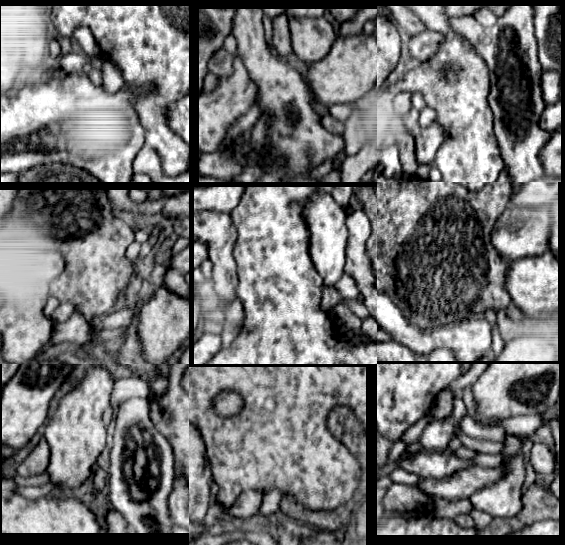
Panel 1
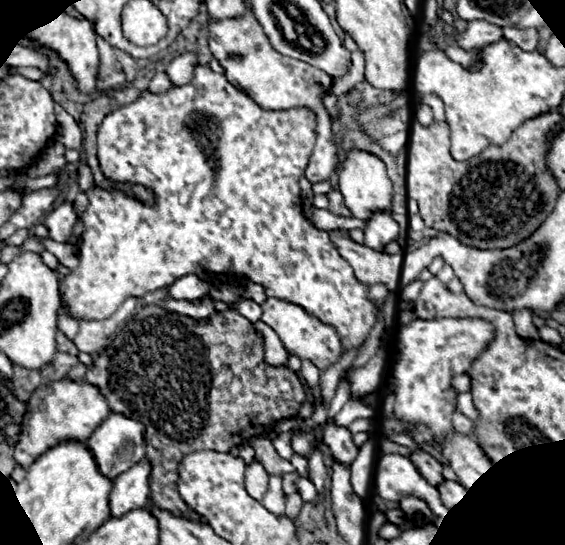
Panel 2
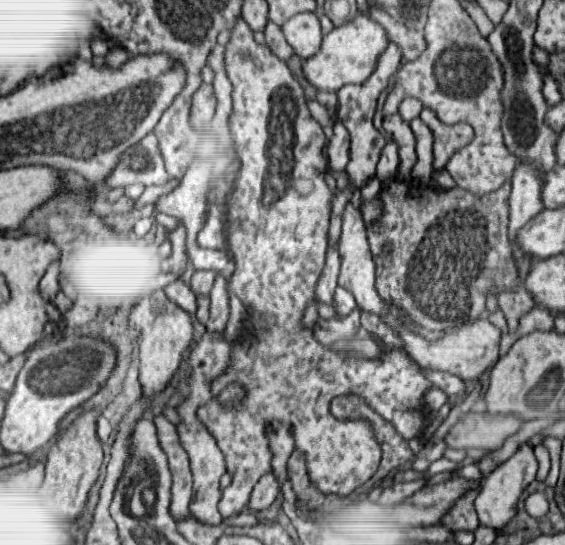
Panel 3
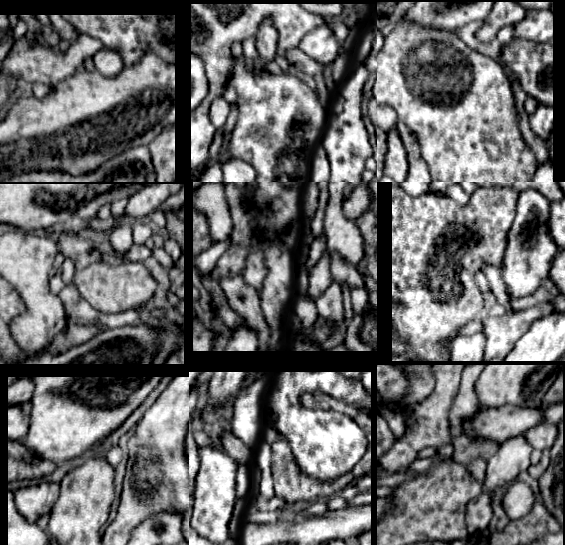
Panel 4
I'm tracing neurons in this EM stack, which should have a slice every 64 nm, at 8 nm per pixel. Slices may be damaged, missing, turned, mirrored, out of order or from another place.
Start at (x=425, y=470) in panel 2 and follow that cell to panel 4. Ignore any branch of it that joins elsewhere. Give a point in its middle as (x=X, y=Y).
(x=296, y=57)

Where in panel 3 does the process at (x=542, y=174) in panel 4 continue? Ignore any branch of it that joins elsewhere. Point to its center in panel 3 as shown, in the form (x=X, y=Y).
(x=561, y=185)

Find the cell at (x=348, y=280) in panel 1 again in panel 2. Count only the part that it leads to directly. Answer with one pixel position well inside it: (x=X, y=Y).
(x=252, y=312)

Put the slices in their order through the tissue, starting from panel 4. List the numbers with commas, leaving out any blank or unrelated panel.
4, 3, 1, 2

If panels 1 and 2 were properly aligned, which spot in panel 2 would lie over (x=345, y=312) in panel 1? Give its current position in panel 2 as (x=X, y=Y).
(x=229, y=280)

